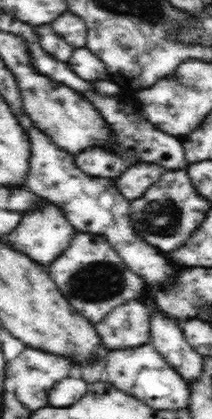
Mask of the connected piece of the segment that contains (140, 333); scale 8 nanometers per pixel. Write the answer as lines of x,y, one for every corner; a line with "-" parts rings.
139,300
123,303
112,309
99,323
93,323
108,350
141,347
150,343
150,311

